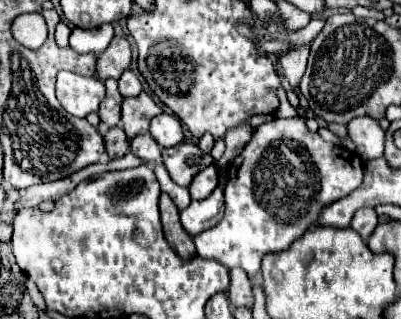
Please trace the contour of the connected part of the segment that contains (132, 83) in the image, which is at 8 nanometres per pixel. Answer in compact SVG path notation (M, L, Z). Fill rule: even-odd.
M128 69L122 73L122 77L118 79L118 91L124 95L124 97L130 97L130 95L138 95L142 91L142 85L140 81L136 79L136 75Z

